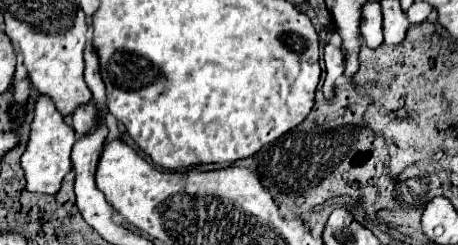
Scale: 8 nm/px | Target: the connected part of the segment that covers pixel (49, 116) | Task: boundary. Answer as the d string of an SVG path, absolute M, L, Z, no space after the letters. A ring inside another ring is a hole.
M40 96L36 102L34 110L34 120L32 120L32 132L30 132L30 142L26 152L22 154L22 168L26 176L26 188L30 192L40 192L40 194L50 194L54 196L60 190L60 184L64 176L72 170L72 160L70 152L76 142L72 126L64 122L64 116L52 106L52 100L48 96Z

